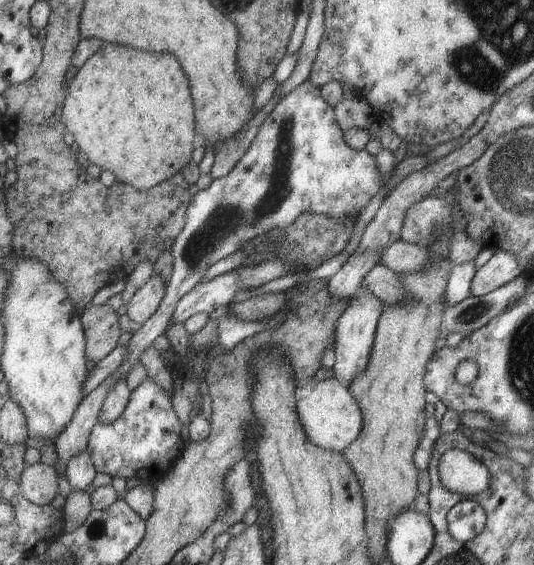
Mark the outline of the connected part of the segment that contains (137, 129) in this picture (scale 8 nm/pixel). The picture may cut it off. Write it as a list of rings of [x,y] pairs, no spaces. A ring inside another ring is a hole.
[[[105,45],[77,71],[67,86],[66,99],[62,108],[65,130],[71,132],[81,152],[99,169],[110,171],[117,182],[129,184],[135,189],[147,190],[173,177],[192,159],[195,139],[193,99],[189,81],[183,67],[173,55],[143,53],[125,45]]]

